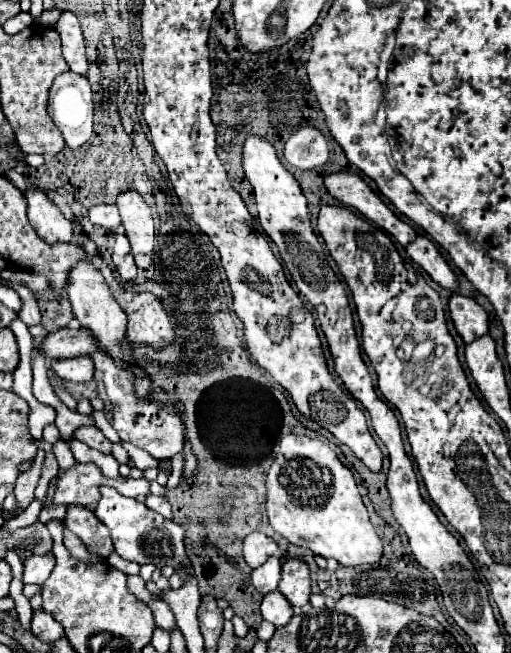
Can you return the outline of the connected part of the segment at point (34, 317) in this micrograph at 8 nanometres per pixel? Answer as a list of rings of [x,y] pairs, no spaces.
[[[4,279],[4,283],[14,289],[18,293],[18,297],[22,299],[22,307],[18,311],[18,317],[26,323],[26,325],[38,325],[40,323],[40,307],[36,301],[34,291],[30,291],[24,283],[20,281],[12,281],[12,279]]]

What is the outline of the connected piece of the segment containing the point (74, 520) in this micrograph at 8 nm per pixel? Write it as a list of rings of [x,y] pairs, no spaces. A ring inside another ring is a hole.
[[[70,505],[64,525],[86,545],[86,549],[90,549],[90,553],[106,559],[114,551],[112,537],[106,525],[98,521],[98,517],[86,507]]]

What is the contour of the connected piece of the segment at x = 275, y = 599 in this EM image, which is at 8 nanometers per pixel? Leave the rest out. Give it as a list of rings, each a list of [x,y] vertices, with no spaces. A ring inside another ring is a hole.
[[[272,591],[272,593],[264,595],[264,601],[262,601],[260,609],[262,609],[262,617],[266,621],[274,623],[276,627],[286,625],[294,615],[292,605],[288,603],[288,599],[280,591]]]

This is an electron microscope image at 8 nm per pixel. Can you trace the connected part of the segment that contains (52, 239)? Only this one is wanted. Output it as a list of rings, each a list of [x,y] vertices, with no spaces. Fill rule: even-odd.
[[[38,189],[26,191],[28,201],[28,219],[38,237],[46,243],[72,243],[74,223],[64,217],[56,203]]]

